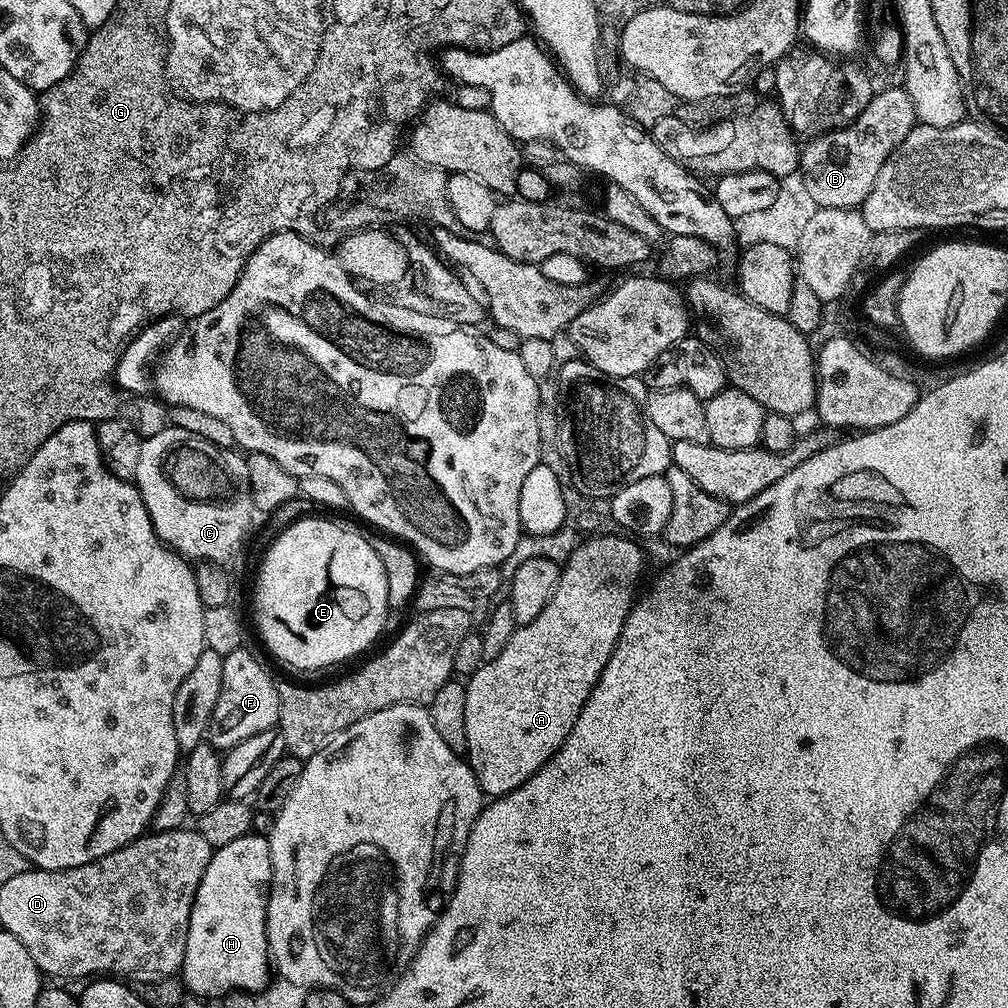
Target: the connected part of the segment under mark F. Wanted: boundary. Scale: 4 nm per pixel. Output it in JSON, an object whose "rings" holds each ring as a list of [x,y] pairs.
{"rings":[[[247,647],[239,648],[224,657],[222,666],[222,694],[210,718],[207,743],[218,750],[238,746],[246,738],[267,728],[276,728],[280,718],[280,703],[276,680],[260,665],[260,660]]]}

